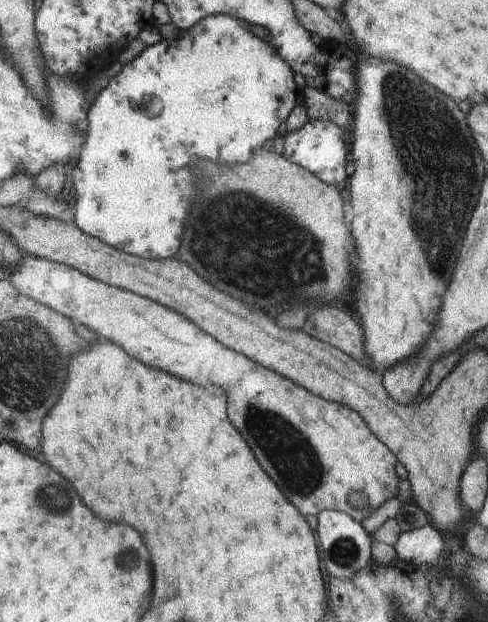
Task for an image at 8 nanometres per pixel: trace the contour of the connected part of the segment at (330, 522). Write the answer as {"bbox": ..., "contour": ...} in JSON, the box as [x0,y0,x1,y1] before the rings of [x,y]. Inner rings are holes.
{"bbox":[316,510,374,580],"contour":[[[322,510],[317,513],[316,535],[320,545],[320,559],[331,577],[349,580],[358,570],[367,568],[373,559],[371,547],[374,541],[360,522],[338,510]]]}

